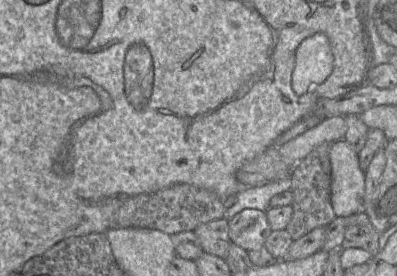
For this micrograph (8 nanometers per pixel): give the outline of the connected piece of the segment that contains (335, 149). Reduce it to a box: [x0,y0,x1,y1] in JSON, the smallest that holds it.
[330,139,365,217]

